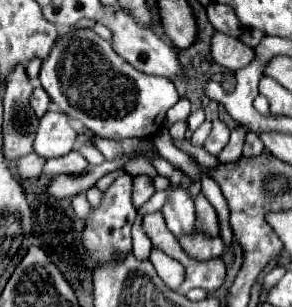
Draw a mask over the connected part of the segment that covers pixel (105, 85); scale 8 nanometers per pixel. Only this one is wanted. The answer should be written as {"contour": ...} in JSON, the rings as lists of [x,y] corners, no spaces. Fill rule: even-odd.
{"contour":[[[71,29],[59,37],[49,57],[43,61],[39,77],[43,89],[63,113],[77,119],[95,135],[115,141],[153,137],[163,127],[167,109],[177,103],[177,89],[171,79],[137,71],[111,51],[109,41],[97,37],[91,29]],[[69,45],[77,45],[77,49],[73,53],[73,73],[67,75]]]}

